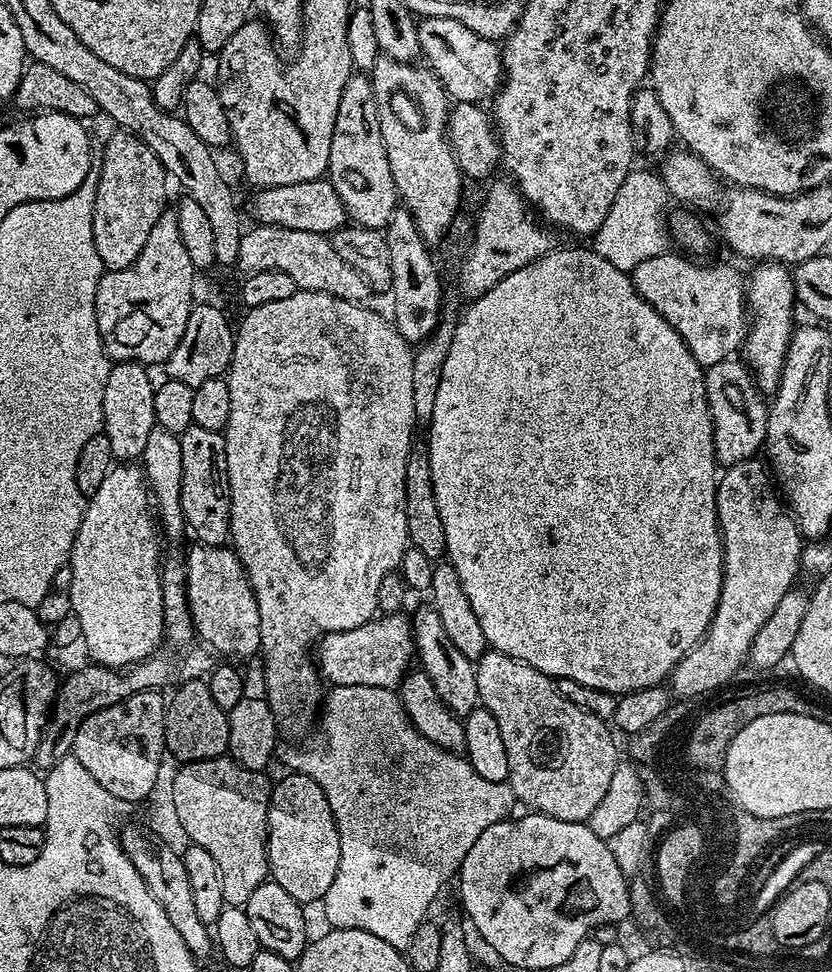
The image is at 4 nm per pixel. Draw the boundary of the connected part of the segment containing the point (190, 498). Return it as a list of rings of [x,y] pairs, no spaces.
[[[197,424],[179,433],[182,446],[182,514],[184,523],[193,532],[195,543],[206,546],[224,546],[229,543],[228,515],[232,495],[228,489],[226,470],[226,442],[223,432],[205,430]]]

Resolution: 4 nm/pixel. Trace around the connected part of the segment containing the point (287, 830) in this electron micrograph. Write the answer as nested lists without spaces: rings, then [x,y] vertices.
[[[289,771],[288,776],[284,776],[280,781],[272,784],[272,796],[268,799],[268,871],[270,879],[275,884],[282,886],[282,890],[286,890],[286,894],[290,894],[290,898],[294,898],[300,904],[311,906],[312,903],[323,901],[326,890],[330,890],[330,885],[334,883],[334,874],[338,874],[338,862],[340,861],[340,839],[338,838],[338,826],[334,822],[334,814],[330,810],[330,802],[326,802],[326,794],[322,790],[322,786],[318,782],[314,782],[314,778],[310,778],[301,772]]]

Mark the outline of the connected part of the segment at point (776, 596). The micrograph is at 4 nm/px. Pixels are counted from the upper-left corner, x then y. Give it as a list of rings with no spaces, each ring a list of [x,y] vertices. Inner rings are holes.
[[[763,459],[729,464],[719,473],[716,517],[720,523],[720,543],[724,546],[722,590],[707,634],[676,663],[670,677],[673,697],[704,696],[722,687],[740,667],[745,667],[754,634],[762,630],[770,614],[774,614],[774,606],[797,583],[796,574],[802,570],[806,541]]]

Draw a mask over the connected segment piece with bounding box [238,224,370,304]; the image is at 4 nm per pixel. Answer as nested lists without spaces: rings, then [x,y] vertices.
[[[269,224],[252,226],[240,237],[238,264],[244,267],[245,273],[282,270],[282,274],[290,274],[290,278],[294,278],[297,289],[334,294],[334,298],[342,298],[346,302],[359,304],[370,296],[366,278],[362,278],[362,274],[358,274],[358,270],[354,270],[338,250],[334,250],[327,235],[318,232],[286,230]]]

